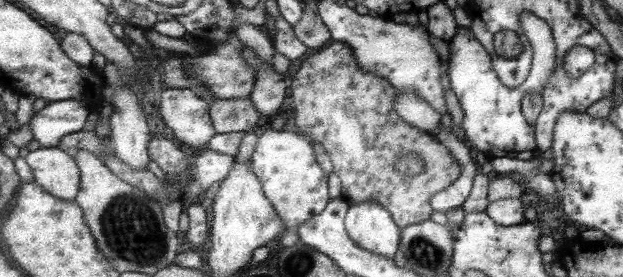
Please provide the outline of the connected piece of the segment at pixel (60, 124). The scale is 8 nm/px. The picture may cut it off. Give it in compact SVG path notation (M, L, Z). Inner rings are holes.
M57 101L47 103L41 111L33 113L29 129L33 139L45 147L59 147L67 135L85 131L85 125L91 117L91 109L79 101Z

